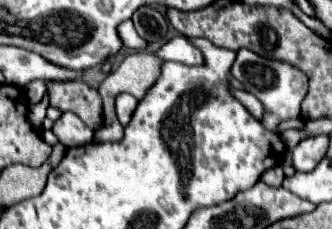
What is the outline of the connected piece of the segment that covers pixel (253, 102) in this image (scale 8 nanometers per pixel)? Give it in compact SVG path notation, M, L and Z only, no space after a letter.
M234 90L234 96L252 112L252 116L256 116L258 120L262 120L264 116L264 106L260 104L260 100L256 96L252 96L250 92L242 92L242 90Z

